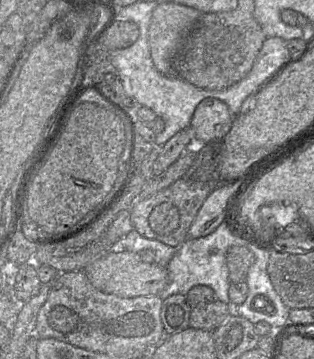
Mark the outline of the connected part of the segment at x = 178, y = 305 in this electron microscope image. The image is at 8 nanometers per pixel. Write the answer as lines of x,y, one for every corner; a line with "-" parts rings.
173,294
162,301
160,317
165,330
165,336
187,329
192,306
187,296

